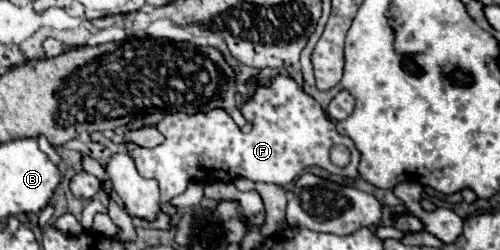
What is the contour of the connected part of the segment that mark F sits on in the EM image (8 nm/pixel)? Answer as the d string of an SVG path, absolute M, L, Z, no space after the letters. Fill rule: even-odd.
M276 77L272 85L268 87L258 87L258 91L240 107L244 119L254 123L254 129L250 133L242 133L240 127L232 121L232 117L226 111L212 109L208 113L196 113L196 115L186 115L186 113L174 113L166 115L158 129L166 137L166 141L160 147L154 149L144 149L128 143L128 149L132 153L132 159L136 163L136 169L140 175L148 179L156 179L160 185L160 201L168 203L172 197L180 195L186 191L190 181L232 181L234 177L246 177L252 181L262 181L262 183L274 183L274 185L288 185L292 183L304 169L318 165L334 175L344 175L344 177L358 177L358 161L360 161L360 151L352 143L352 139L338 135L334 123L324 117L322 107L306 95L290 77ZM334 145L346 145L350 149L350 163L346 167L336 167L330 157L328 149Z

